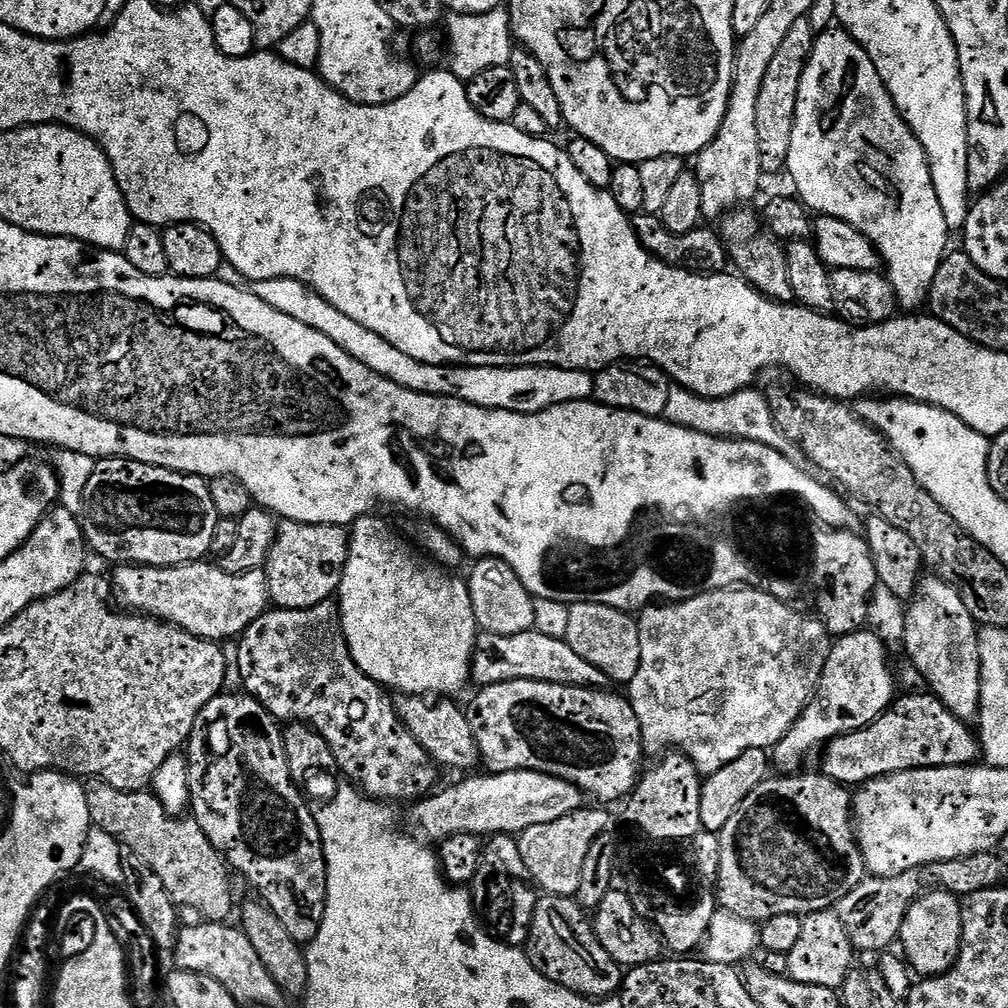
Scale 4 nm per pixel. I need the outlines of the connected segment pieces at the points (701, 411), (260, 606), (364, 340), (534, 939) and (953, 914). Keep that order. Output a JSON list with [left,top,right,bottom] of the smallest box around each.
[[661,385,778,443],[113,560,272,641],[246,280,594,414],[528,895,622,998],[899,890,961,977]]

